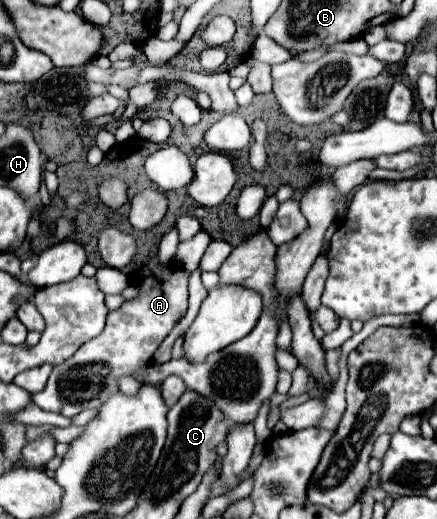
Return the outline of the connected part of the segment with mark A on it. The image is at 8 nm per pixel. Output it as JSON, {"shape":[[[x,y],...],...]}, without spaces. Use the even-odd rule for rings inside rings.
{"shape":[[[156,258],[148,260],[140,268],[142,276],[152,276],[138,280],[140,294],[138,298],[124,302],[118,310],[108,314],[106,328],[100,336],[92,338],[66,362],[54,366],[48,384],[42,392],[32,394],[32,402],[48,412],[58,412],[62,416],[76,416],[88,408],[100,408],[110,394],[118,390],[116,380],[120,376],[130,376],[138,368],[144,368],[152,362],[152,354],[160,342],[176,326],[178,318],[186,312],[188,302],[188,276],[182,268],[172,266],[162,268]]]}

